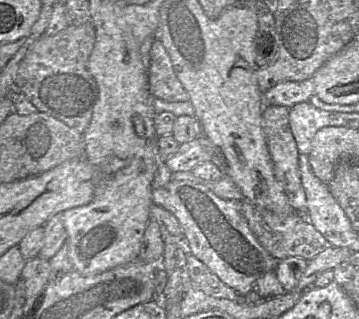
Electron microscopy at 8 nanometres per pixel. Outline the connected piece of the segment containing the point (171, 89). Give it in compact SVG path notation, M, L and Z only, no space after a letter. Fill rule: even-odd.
M156 37L153 38L151 45L150 64L147 71L152 97L169 103L189 100L187 92L174 72L169 54Z

